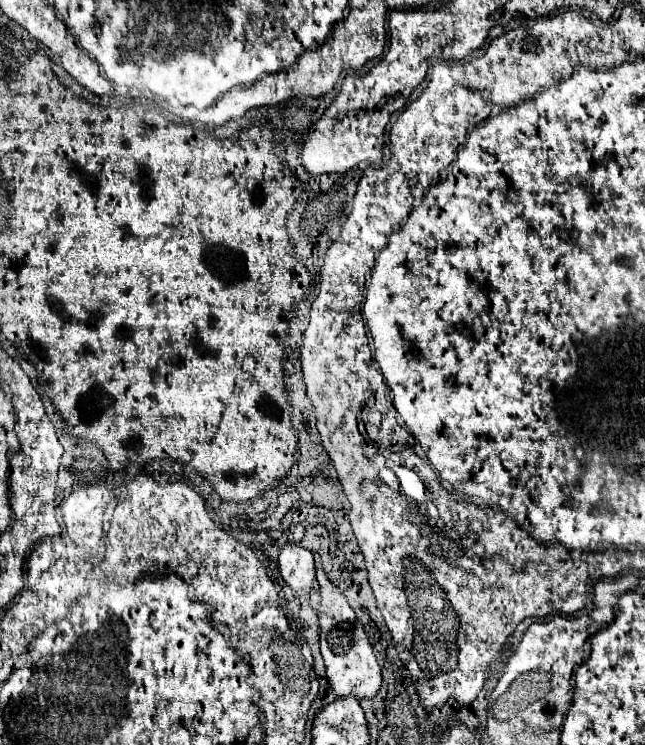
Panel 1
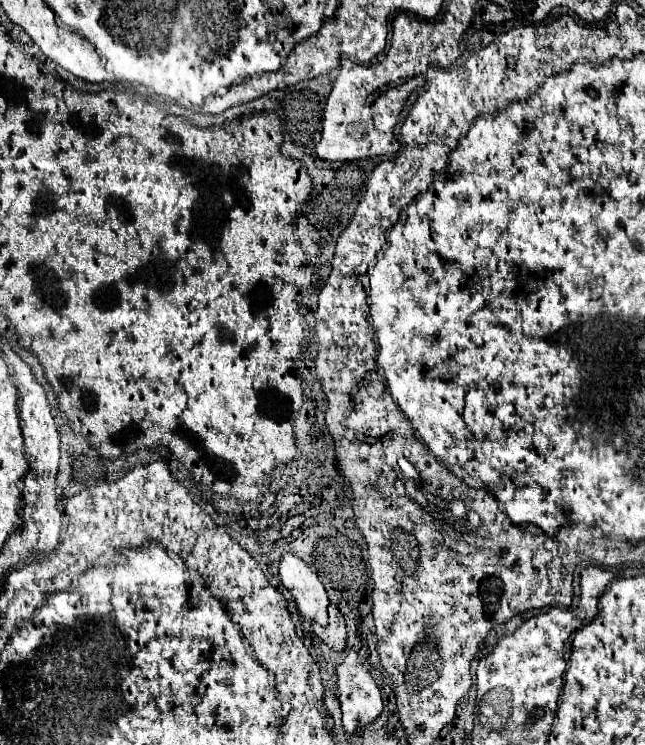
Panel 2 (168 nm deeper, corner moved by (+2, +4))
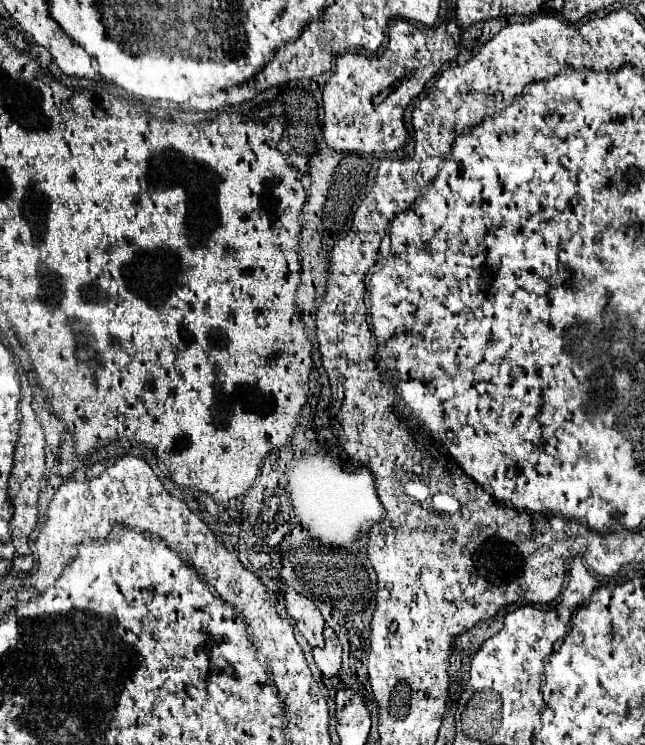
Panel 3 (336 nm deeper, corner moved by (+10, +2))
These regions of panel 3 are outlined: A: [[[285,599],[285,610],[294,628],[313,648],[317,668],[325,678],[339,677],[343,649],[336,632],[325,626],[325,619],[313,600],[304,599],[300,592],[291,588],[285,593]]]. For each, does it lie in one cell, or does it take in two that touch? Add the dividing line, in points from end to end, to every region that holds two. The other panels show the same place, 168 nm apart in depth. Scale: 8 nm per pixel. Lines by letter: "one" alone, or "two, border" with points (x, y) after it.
A: two, border (325, 626), (322, 631), (324, 645), (313, 648)

